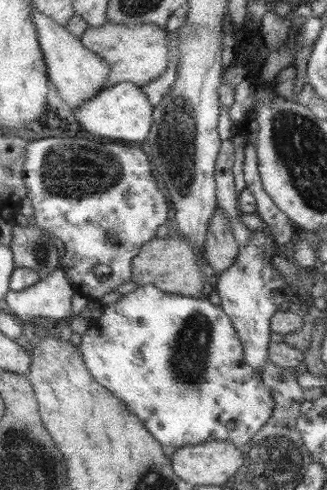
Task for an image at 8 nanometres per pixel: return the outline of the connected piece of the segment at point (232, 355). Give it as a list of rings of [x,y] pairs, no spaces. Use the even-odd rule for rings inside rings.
[[[154,285],[138,286],[135,291],[106,306],[101,315],[92,317],[89,329],[81,335],[81,343],[78,348],[83,353],[84,361],[95,380],[112,391],[124,405],[128,406],[162,445],[182,448],[203,444],[210,440],[222,440],[232,442],[236,447],[242,449],[271,420],[275,411],[276,403],[275,398],[272,397],[273,391],[270,391],[271,389],[262,382],[262,373],[247,362],[243,341],[236,332],[235,323],[231,321],[231,317],[221,305],[210,303],[208,298],[184,297],[176,293],[168,293]]]

